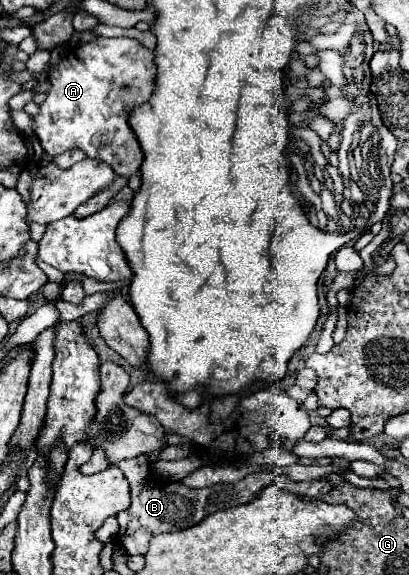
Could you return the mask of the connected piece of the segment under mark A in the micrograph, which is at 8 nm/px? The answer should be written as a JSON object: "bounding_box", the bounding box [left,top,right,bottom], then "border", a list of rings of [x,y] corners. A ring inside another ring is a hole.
{"bounding_box":[33,38,155,176],"border":[[[95,38],[75,52],[61,56],[61,62],[49,72],[49,90],[45,102],[39,106],[37,116],[33,116],[33,132],[39,138],[45,154],[57,156],[65,150],[79,148],[89,158],[97,158],[109,166],[119,176],[133,176],[137,174],[143,154],[133,130],[127,124],[129,110],[137,104],[143,104],[153,94],[153,78],[155,78],[155,64],[153,52],[141,46],[133,38]]]}

